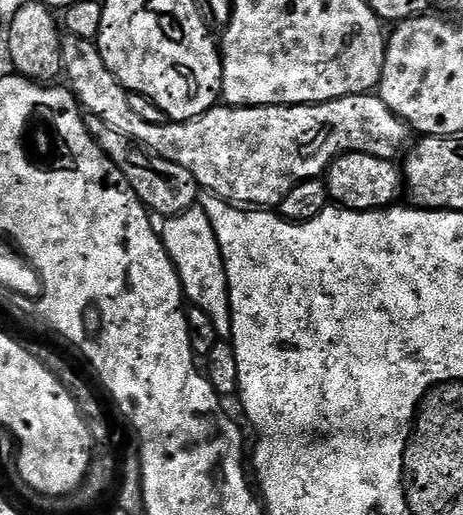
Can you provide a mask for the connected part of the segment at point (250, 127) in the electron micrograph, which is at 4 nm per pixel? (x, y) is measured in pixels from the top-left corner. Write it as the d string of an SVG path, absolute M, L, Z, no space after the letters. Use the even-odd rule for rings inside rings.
M96 45L86 47L89 48L86 49L85 56L81 56L81 51L77 47L71 48L70 51L68 48L63 55L63 71L67 79L69 75L68 86L78 104L88 114L107 121L111 129L119 129L119 133L123 133L134 143L140 143L152 154L167 161L175 161L175 165L183 165L183 169L187 169L195 177L198 188L204 189L210 195L219 196L227 203L248 205L253 209L273 209L283 201L287 193L291 193L295 185L308 179L322 178L330 165L341 155L362 151L380 159L396 160L410 142L411 131L405 126L405 120L391 113L391 109L383 105L380 94L377 93L348 95L342 99L307 107L218 105L203 113L198 119L186 123L172 121L148 123L143 121L143 117L139 117L139 113L135 113L130 92L126 91L122 83L118 83L117 78L107 69Z

